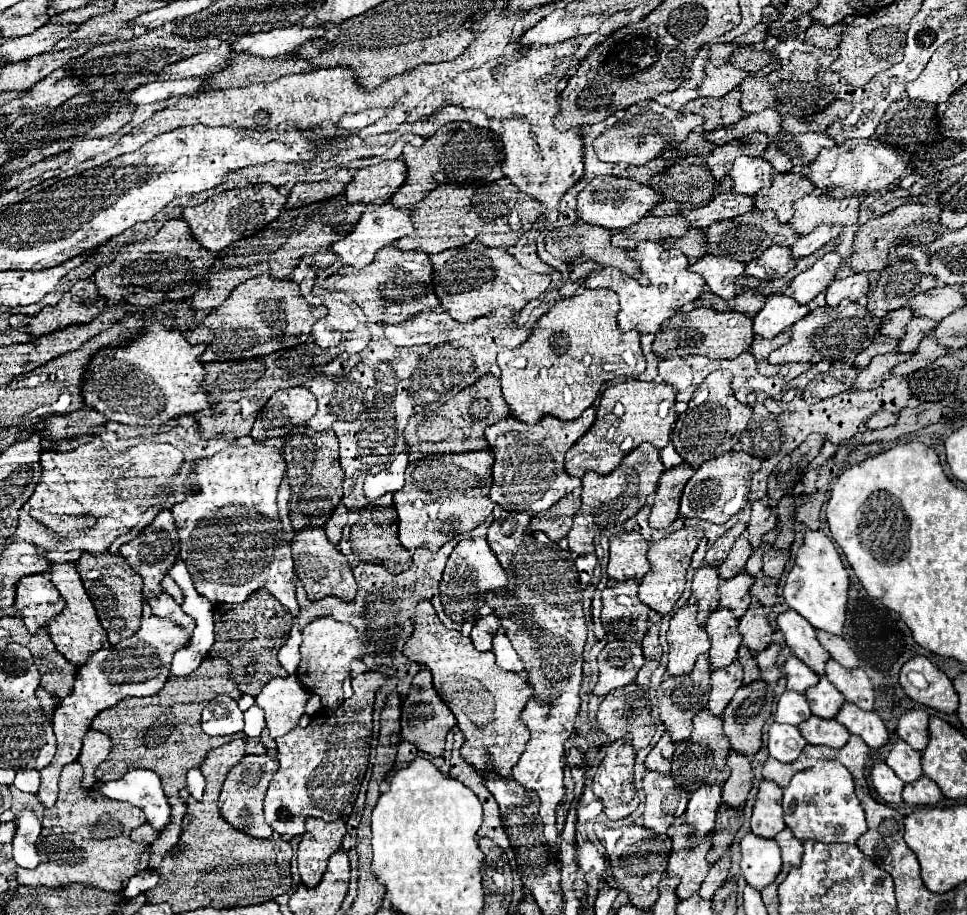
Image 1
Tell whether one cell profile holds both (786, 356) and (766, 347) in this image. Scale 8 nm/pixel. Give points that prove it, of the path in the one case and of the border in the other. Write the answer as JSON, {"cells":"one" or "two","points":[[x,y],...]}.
{"cells":"two","points":[[768,360],[771,352],[790,342],[791,335],[788,332]]}

